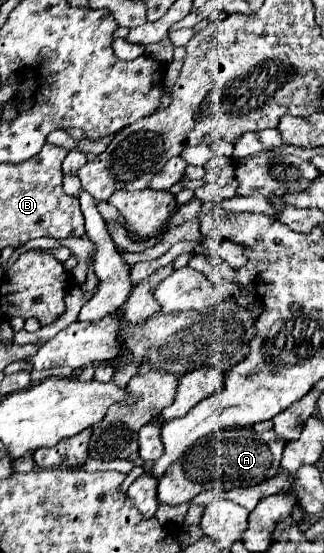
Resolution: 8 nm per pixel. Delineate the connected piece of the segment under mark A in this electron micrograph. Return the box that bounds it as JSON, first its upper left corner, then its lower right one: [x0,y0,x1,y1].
[157,428,285,504]

